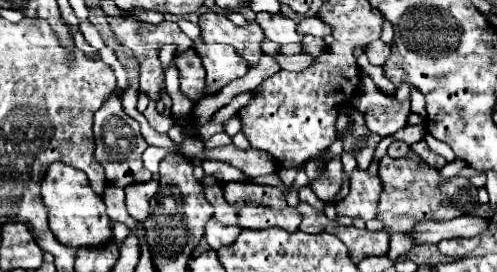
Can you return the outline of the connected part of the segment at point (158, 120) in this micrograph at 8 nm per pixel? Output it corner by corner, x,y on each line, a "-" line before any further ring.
150,101
150,105
146,107
146,111
144,111
144,117
148,119
150,127
154,127
158,133
166,133
166,131
172,127
172,121
170,121
170,111
168,111
168,107
166,107
164,111
158,111
158,107
156,107
156,103
154,103
154,101

